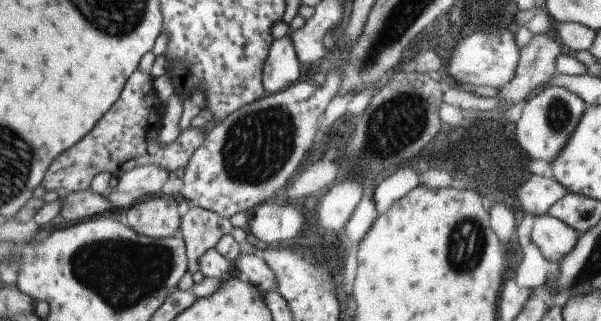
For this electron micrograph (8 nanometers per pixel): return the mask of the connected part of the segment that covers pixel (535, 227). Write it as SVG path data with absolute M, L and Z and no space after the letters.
M548 213L532 215L531 242L549 261L560 262L576 244L573 230Z

